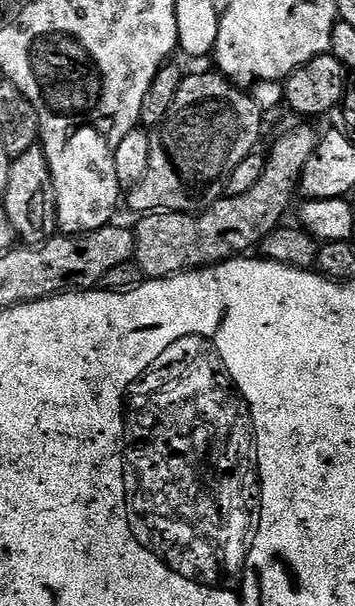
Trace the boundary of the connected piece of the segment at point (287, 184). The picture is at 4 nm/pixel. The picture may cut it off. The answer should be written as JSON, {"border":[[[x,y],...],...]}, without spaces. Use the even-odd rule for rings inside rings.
{"border":[[[295,126],[272,144],[271,151],[266,151],[265,172],[261,172],[261,180],[257,180],[249,192],[241,196],[223,196],[220,202],[212,201],[198,217],[174,212],[156,212],[140,217],[136,221],[139,223],[133,226],[133,261],[139,267],[140,275],[147,280],[169,278],[172,274],[213,266],[254,251],[251,249],[254,246],[256,249],[263,238],[284,221],[283,213],[290,208],[291,197],[297,194],[299,178],[318,142],[319,134],[313,127]]]}

